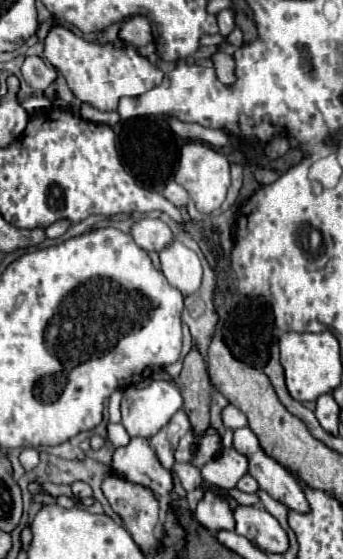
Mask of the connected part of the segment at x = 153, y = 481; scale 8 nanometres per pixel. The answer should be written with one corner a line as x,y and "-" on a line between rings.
131,438
127,446
115,448
111,470
125,480
149,486
159,496
167,496
173,488
171,472
159,464
147,438

